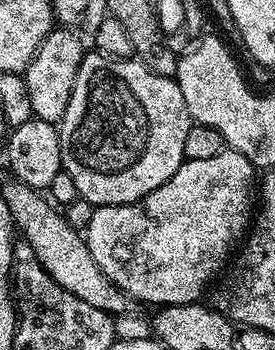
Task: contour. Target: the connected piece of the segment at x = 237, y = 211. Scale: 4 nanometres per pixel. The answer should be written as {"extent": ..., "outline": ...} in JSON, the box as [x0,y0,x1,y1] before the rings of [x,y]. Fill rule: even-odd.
{"extent":[84,147,256,307],"outline":[[[227,147],[222,150],[220,155],[212,155],[212,159],[183,161],[181,167],[172,175],[172,179],[168,179],[159,189],[144,195],[141,201],[133,205],[97,206],[92,219],[84,227],[86,246],[88,251],[92,251],[92,259],[96,259],[96,267],[100,267],[100,271],[104,271],[104,275],[108,275],[108,279],[112,279],[112,283],[116,283],[116,287],[120,287],[120,291],[124,291],[139,303],[147,301],[148,304],[154,305],[153,307],[161,307],[163,305],[192,305],[201,302],[204,294],[211,288],[212,282],[223,272],[224,266],[231,260],[236,246],[243,240],[244,234],[251,224],[252,205],[250,209],[250,196],[253,193],[255,196],[256,193],[256,177],[254,181],[254,173],[256,174],[255,165],[248,159],[244,159],[244,155],[240,155],[235,149]]]}

